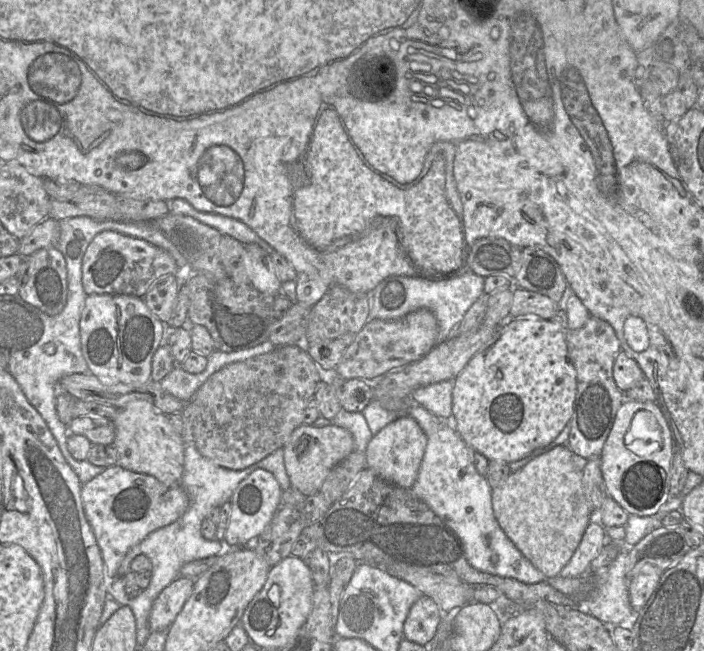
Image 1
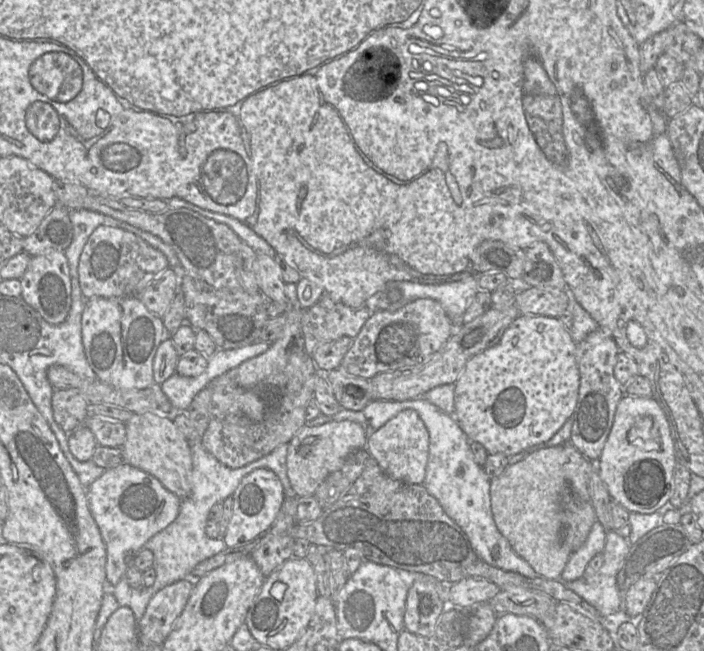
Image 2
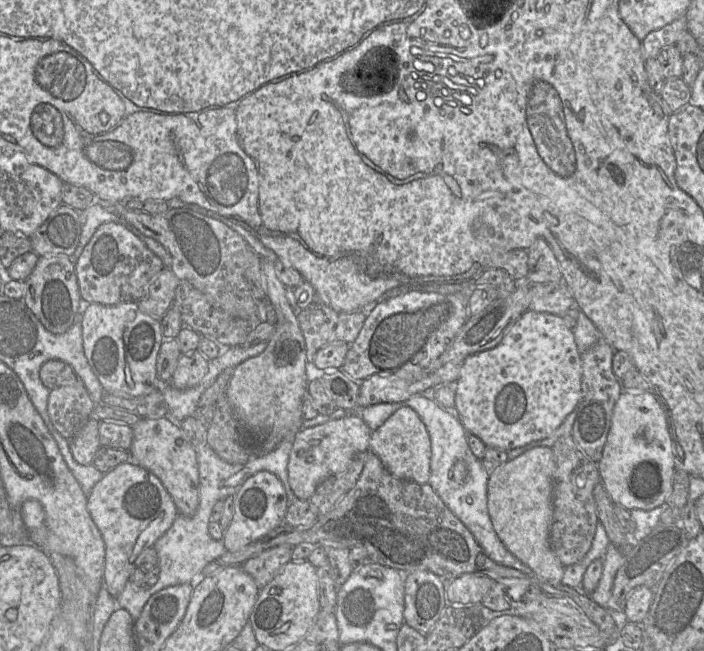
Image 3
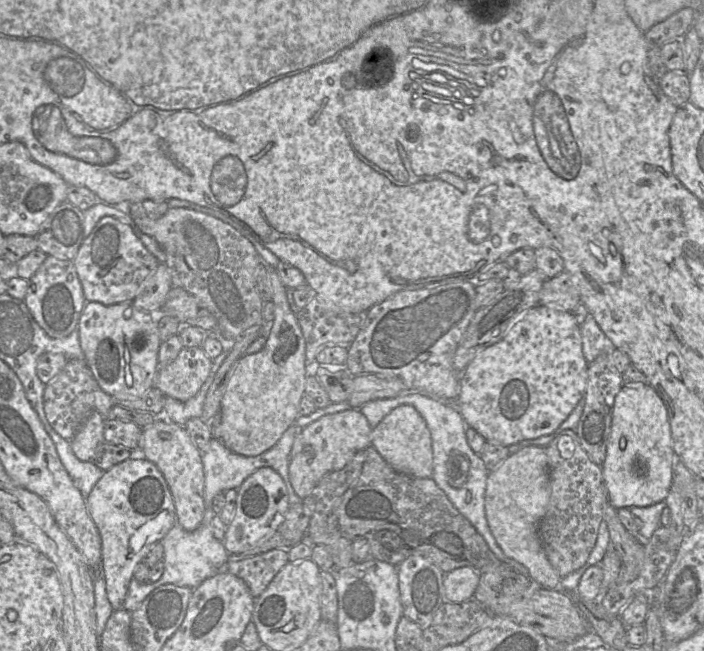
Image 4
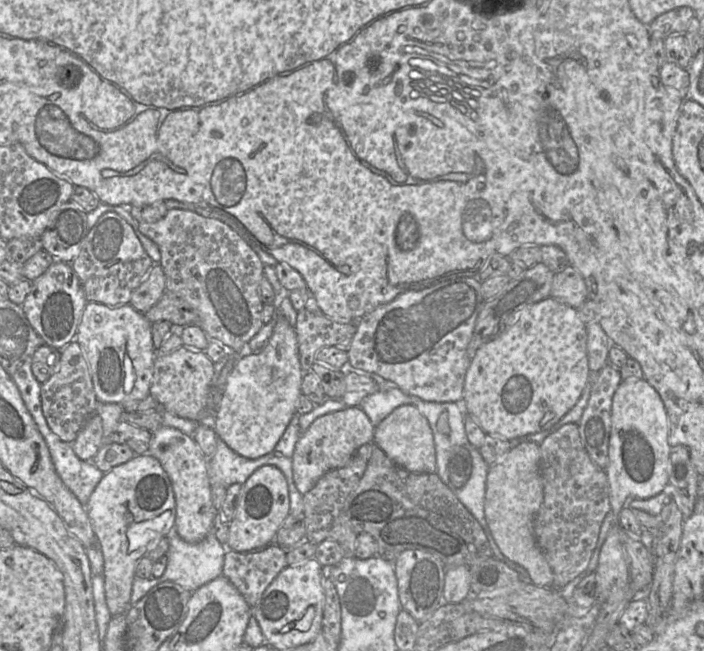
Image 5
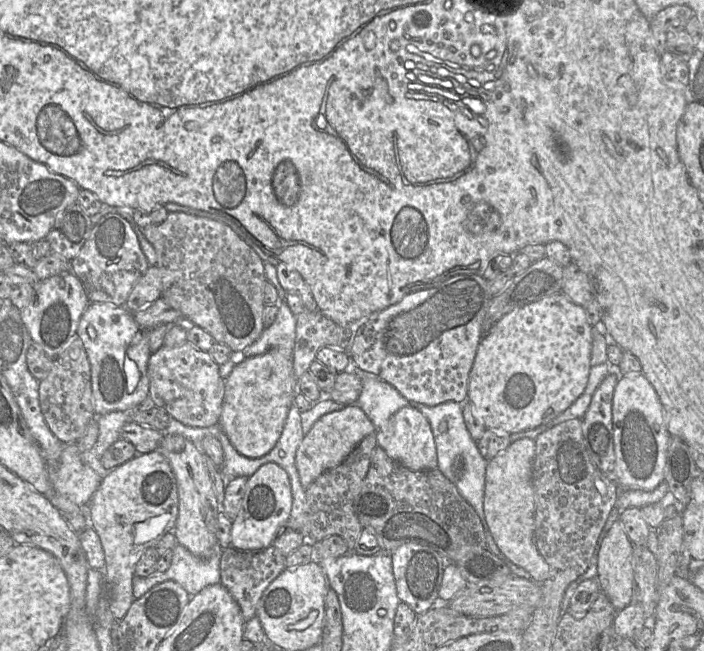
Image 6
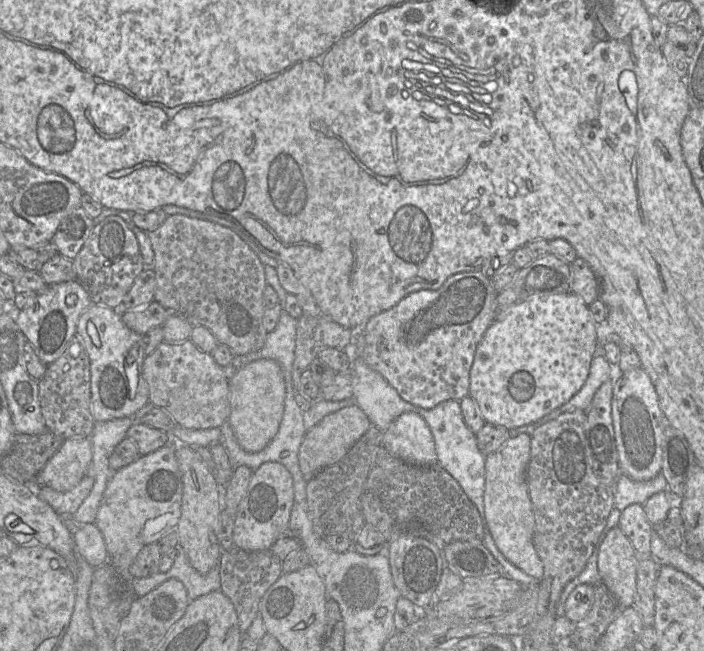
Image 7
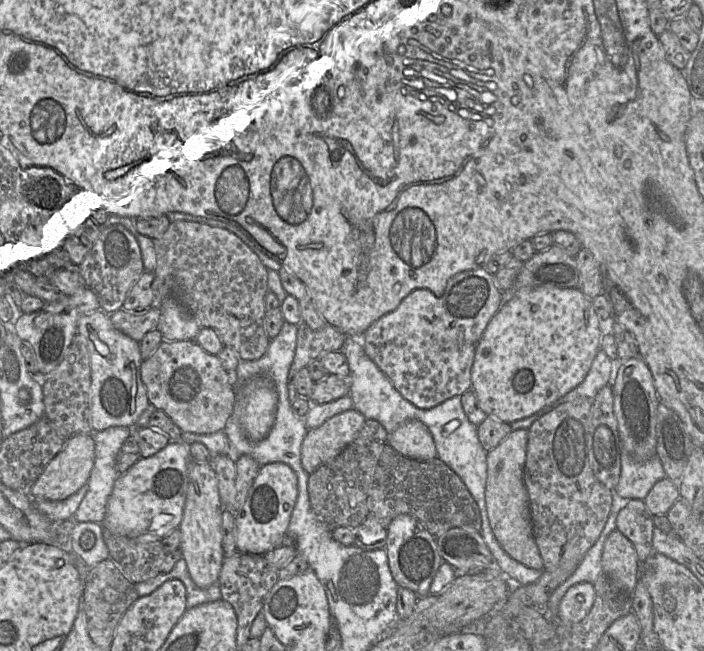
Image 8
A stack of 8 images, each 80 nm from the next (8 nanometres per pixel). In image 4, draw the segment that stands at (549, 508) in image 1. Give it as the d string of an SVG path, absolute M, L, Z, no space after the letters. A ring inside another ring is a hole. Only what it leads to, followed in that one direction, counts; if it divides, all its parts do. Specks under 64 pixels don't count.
M526 446L489 470L485 513L490 530L505 555L527 567L531 578L542 587L554 589L560 587L561 577L550 563L538 534L538 524L547 511L550 494L545 447Z

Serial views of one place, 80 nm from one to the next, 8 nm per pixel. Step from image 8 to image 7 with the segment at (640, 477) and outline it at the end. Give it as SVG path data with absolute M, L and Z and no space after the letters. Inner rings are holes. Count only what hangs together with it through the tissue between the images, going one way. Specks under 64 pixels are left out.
M660 472L646 481L635 481L620 474L614 484L614 505L619 511L631 504L644 504L653 494L667 490L667 482Z

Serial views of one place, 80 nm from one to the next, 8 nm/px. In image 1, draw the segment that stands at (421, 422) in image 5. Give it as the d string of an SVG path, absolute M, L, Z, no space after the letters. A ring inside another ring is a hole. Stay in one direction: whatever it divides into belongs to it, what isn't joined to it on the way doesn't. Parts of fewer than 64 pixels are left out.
M402 416L372 437L365 451L367 467L387 482L402 488L412 488L418 476L427 441L427 435L417 421L410 416Z

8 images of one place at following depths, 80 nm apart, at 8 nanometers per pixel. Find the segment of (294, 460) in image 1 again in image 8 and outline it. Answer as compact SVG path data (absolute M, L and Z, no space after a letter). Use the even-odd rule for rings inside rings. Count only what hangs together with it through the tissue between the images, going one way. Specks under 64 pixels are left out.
M352 408L331 417L319 427L309 429L301 448L301 462L305 471L310 475L318 467L338 456L358 436L365 421L366 418Z

